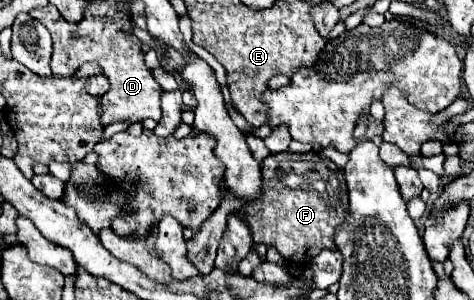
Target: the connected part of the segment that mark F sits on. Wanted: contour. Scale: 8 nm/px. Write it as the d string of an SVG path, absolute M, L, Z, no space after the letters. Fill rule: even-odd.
M316 152L272 154L262 162L264 196L248 208L248 224L252 228L254 244L262 242L274 246L286 262L306 266L324 248L338 250L334 236L336 228L348 216L348 190L344 172L328 158ZM304 186L304 188L292 188Z

